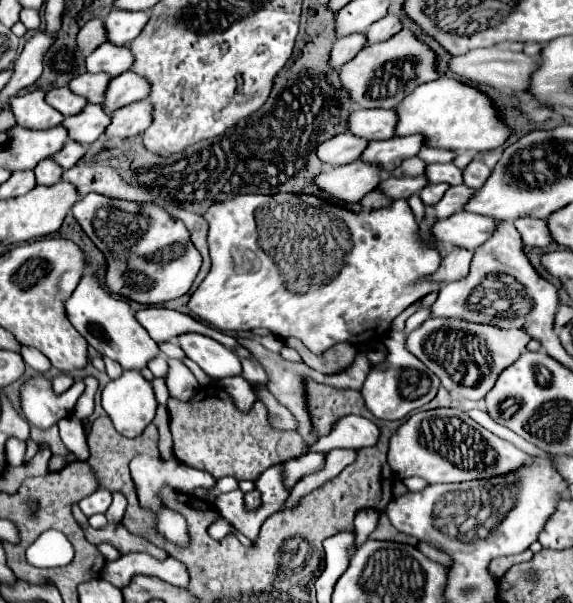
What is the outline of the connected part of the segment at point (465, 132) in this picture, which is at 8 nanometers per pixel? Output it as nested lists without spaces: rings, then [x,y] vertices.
[[[439,77],[419,85],[397,107],[397,115],[397,135],[403,137],[423,133],[429,147],[443,147],[453,151],[475,149],[479,153],[501,147],[511,135],[511,127],[501,119],[489,95],[453,77]]]

